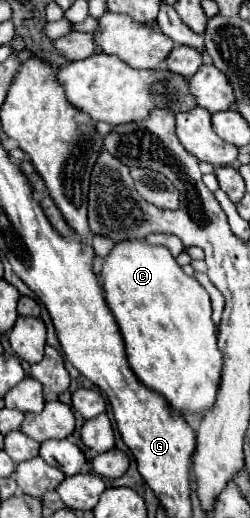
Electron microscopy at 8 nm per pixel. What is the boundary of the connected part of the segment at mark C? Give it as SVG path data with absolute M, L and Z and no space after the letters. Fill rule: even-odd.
M146 240L116 242L104 260L102 280L106 304L118 322L128 362L140 382L160 392L172 404L172 408L176 408L176 412L202 416L208 408L212 408L216 400L222 368L222 352L216 344L216 328L210 318L212 308L208 292L192 276L186 276L182 272L176 258L170 256L170 250L166 246L154 246Z

